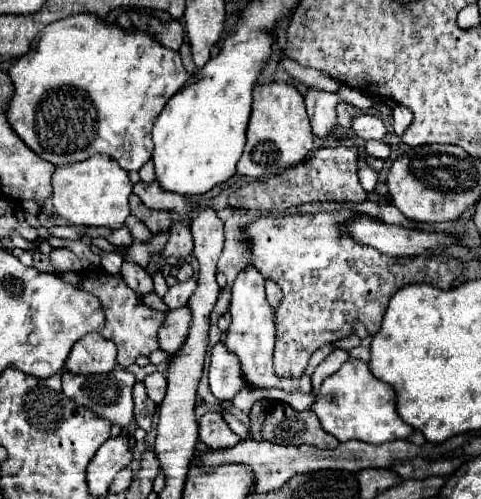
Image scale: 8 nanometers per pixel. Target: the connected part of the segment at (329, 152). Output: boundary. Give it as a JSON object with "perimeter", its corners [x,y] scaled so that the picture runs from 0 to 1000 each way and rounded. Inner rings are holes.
{"perimeter":[[[726,275],[701,279],[701,295],[667,291],[638,323],[593,339],[584,351],[555,363],[522,363],[489,379],[476,395],[476,415],[509,415],[543,427],[593,427],[601,415],[667,403],[759,403],[763,387],[742,355],[742,291]]]}

